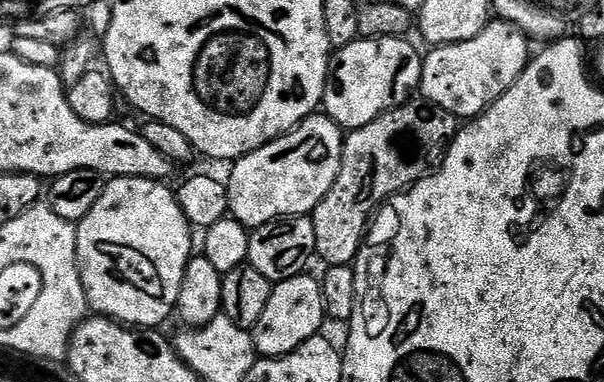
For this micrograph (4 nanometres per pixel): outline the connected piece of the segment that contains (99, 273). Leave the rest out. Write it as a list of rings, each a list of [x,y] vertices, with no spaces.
[[[116,176],[106,180],[104,194],[100,194],[100,202],[92,206],[92,210],[84,219],[77,221],[78,229],[78,268],[82,272],[82,285],[86,291],[89,307],[95,313],[101,314],[111,320],[118,321],[123,326],[129,326],[135,330],[154,330],[169,318],[170,312],[175,311],[178,295],[180,294],[180,282],[184,278],[184,270],[188,266],[192,255],[190,249],[190,232],[192,226],[187,222],[186,215],[180,210],[178,197],[173,191],[166,189],[167,185],[161,180],[149,180],[147,176]]]

